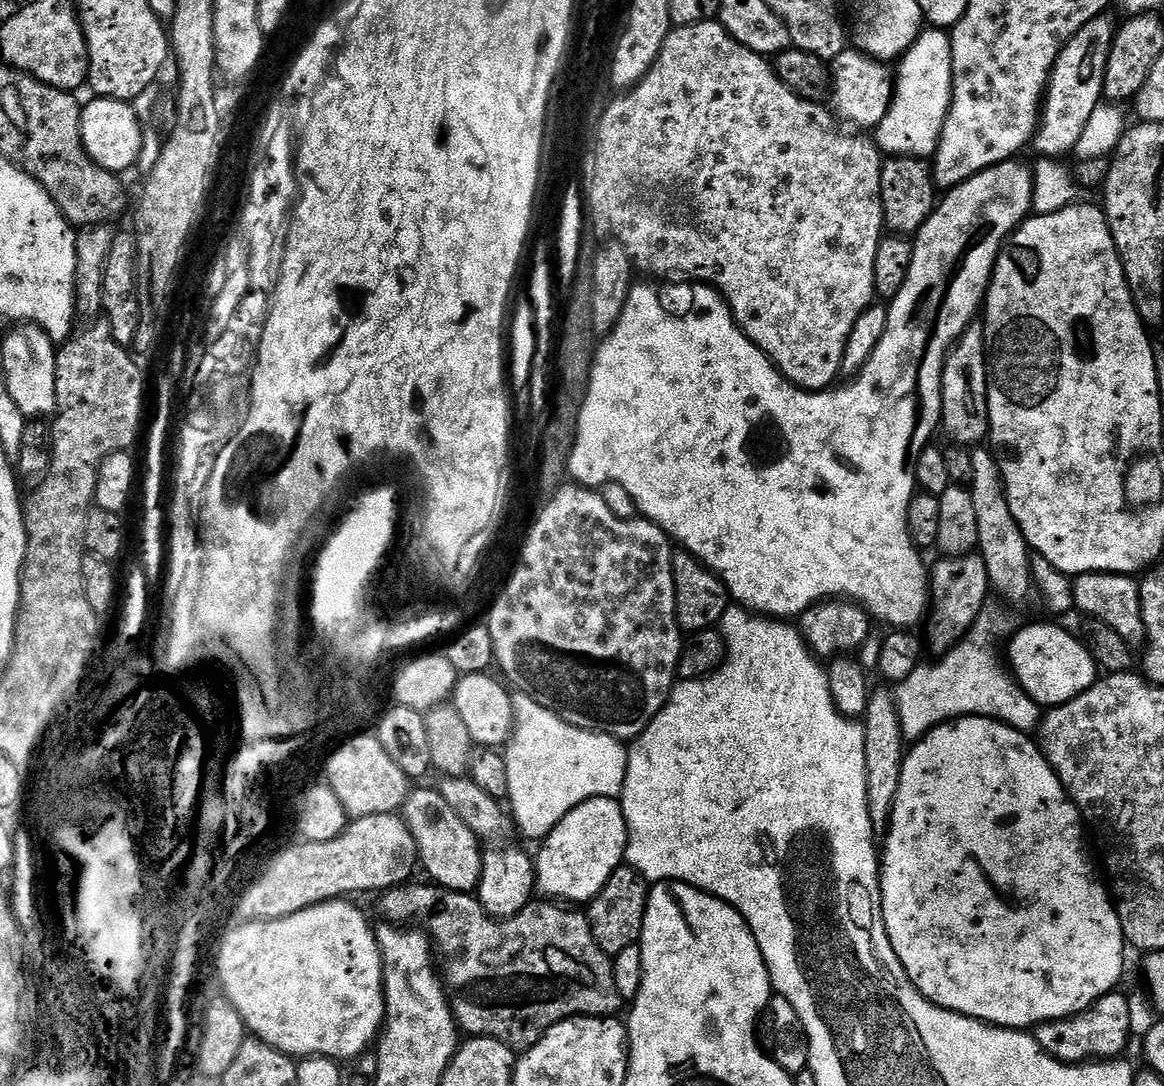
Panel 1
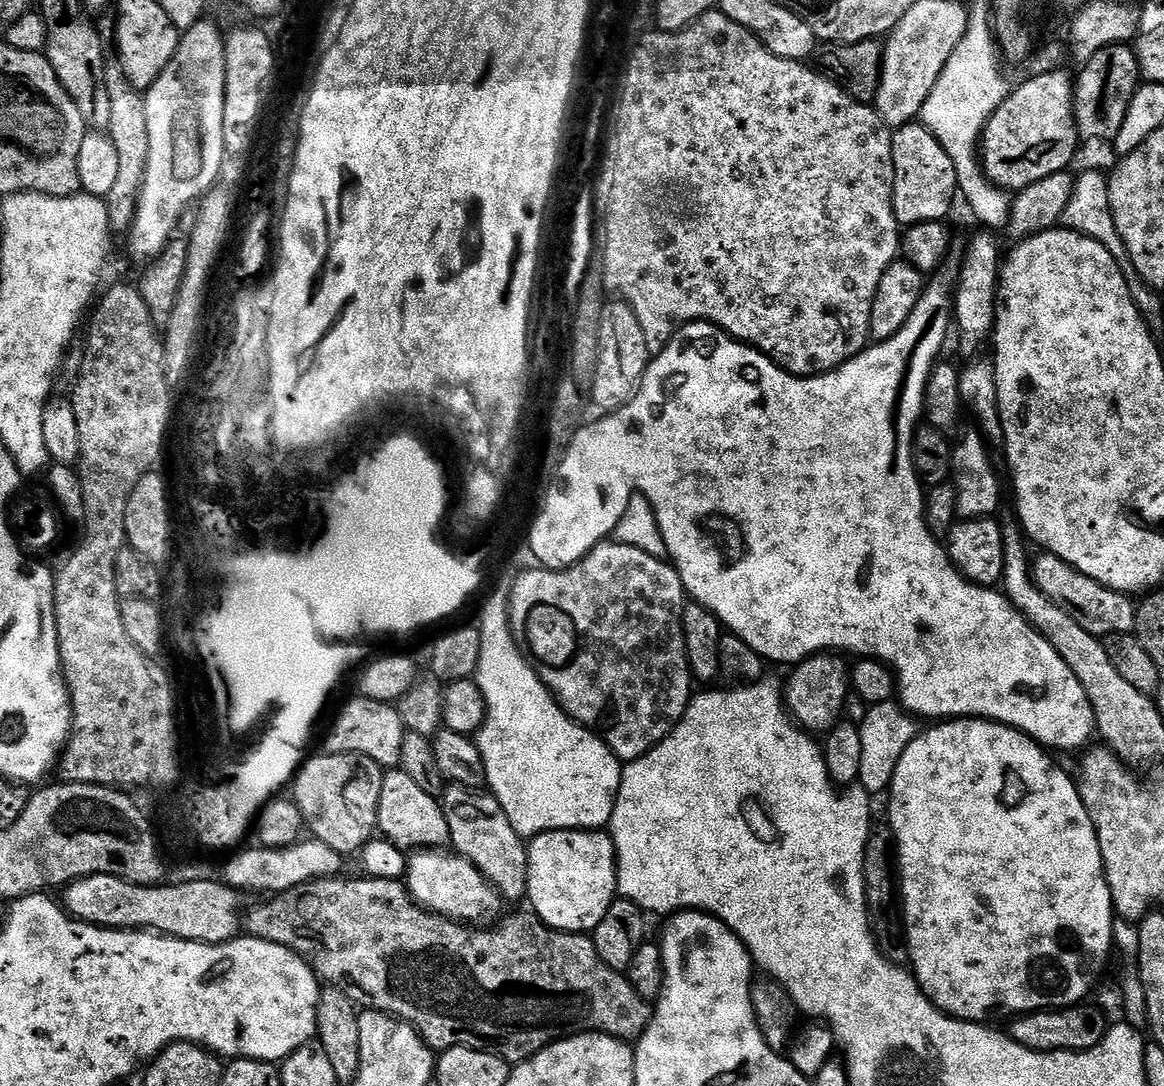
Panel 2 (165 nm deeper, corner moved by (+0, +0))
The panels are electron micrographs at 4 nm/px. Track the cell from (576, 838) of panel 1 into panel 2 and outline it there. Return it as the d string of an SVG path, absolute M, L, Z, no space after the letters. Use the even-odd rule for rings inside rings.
M569 830L566 832L544 832L531 841L528 848L527 903L537 919L556 934L595 933L596 928L607 917L613 900L617 899L616 848L611 835L604 830Z

